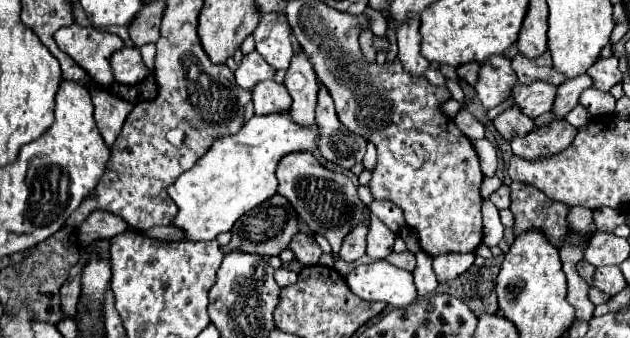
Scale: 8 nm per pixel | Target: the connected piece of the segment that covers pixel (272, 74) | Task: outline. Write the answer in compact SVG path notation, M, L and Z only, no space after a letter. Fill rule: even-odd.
M253 53L253 55L247 55L241 59L237 71L235 71L235 79L237 79L237 85L243 87L243 89L253 89L255 83L264 81L266 79L274 80L278 83L283 83L285 78L285 70L271 69L259 53Z

